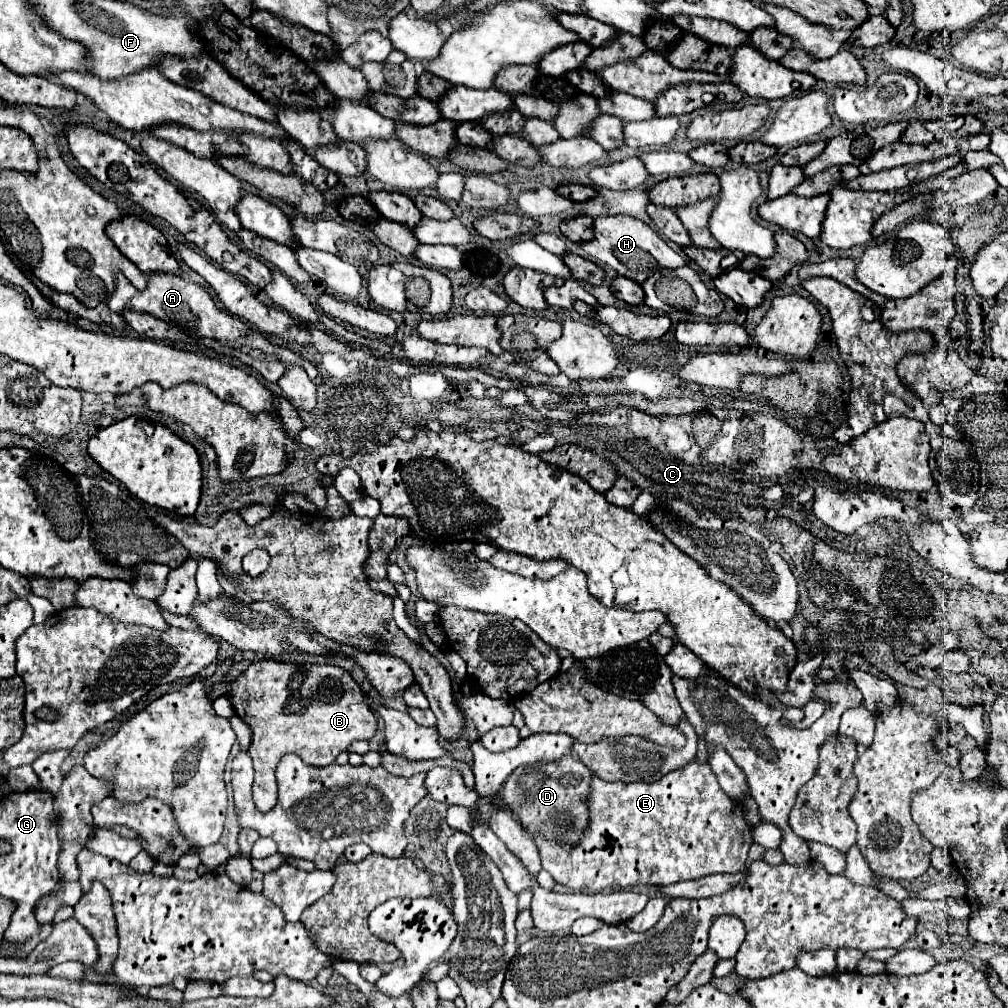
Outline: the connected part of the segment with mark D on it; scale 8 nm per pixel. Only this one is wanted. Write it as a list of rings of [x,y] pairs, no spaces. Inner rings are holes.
[[[563,757],[559,763],[541,763],[531,769],[517,767],[507,777],[505,787],[501,789],[501,795],[505,805],[513,811],[513,817],[523,825],[527,833],[541,833],[549,839],[555,839],[559,843],[567,843],[569,847],[573,847],[575,843],[579,843],[581,833],[589,827],[587,795],[591,789],[591,777],[593,773],[579,759]],[[561,815],[575,829],[561,829],[561,825],[557,827],[555,819],[559,819]]]

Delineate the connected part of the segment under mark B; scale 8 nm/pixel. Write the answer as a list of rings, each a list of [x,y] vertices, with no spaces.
[[[259,659],[253,661],[237,679],[225,681],[225,695],[229,697],[235,713],[249,721],[247,725],[253,731],[249,755],[255,765],[255,783],[253,783],[253,799],[259,811],[269,811],[277,803],[277,783],[275,783],[275,767],[285,753],[295,753],[305,759],[313,767],[331,765],[341,751],[355,739],[369,741],[377,731],[377,717],[371,711],[365,695],[361,693],[359,683],[351,677],[349,671],[337,665],[319,665],[319,663],[291,663],[291,661],[275,661],[275,659]]]

